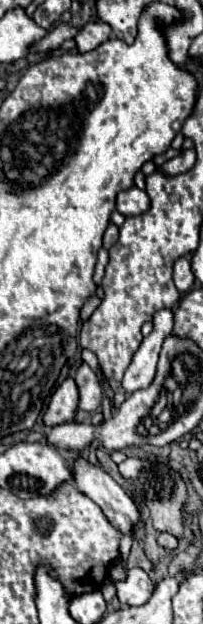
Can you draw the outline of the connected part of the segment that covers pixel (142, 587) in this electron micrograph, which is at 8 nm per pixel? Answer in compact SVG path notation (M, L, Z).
M125 567L125 579L105 579L103 583L111 583L117 591L119 601L125 605L143 605L155 591L151 577L139 567Z

